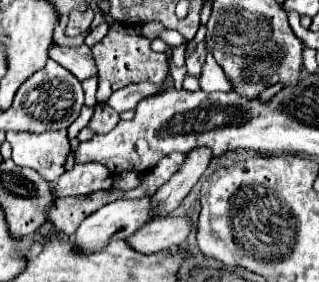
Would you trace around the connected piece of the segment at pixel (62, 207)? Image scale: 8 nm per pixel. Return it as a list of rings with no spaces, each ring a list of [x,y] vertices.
[[[109,188],[109,190],[99,190],[91,192],[85,196],[73,196],[73,198],[57,198],[51,210],[47,212],[49,220],[55,224],[55,228],[67,236],[73,236],[83,218],[91,216],[99,206],[109,204],[111,200],[123,198],[123,190]]]

